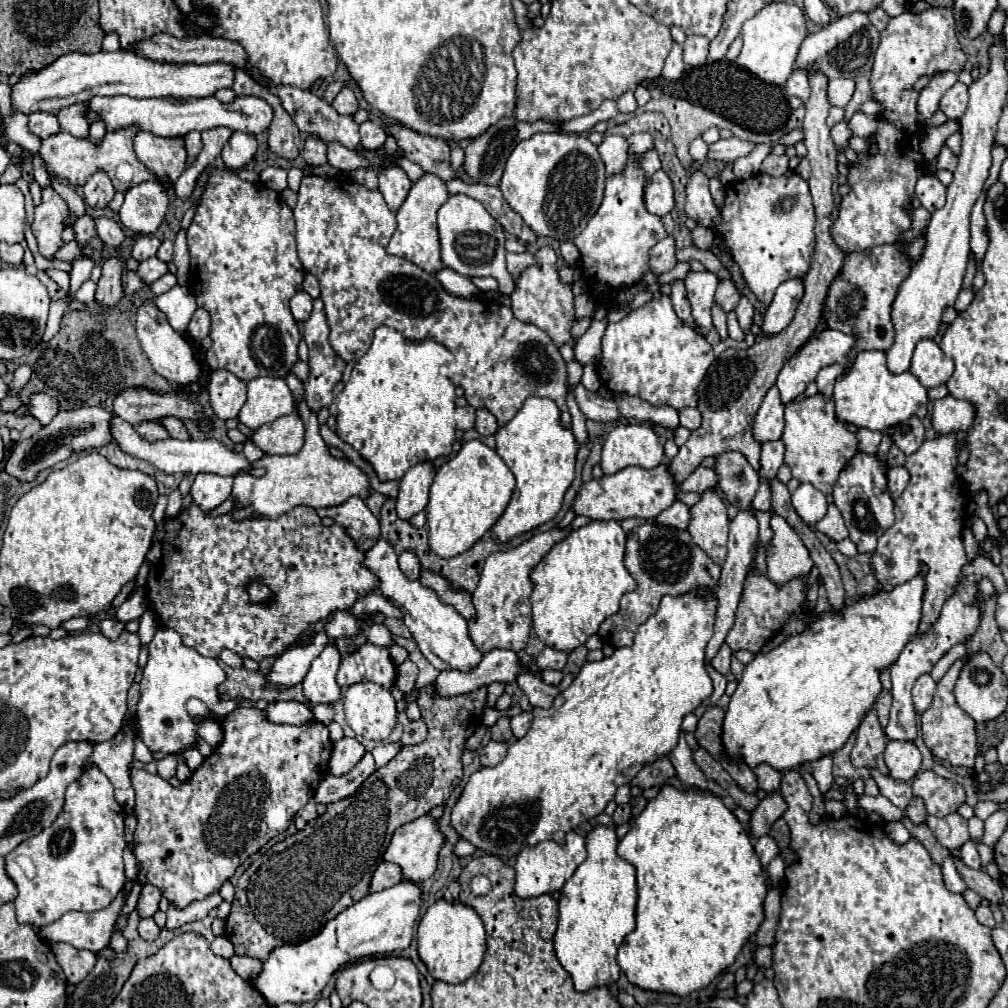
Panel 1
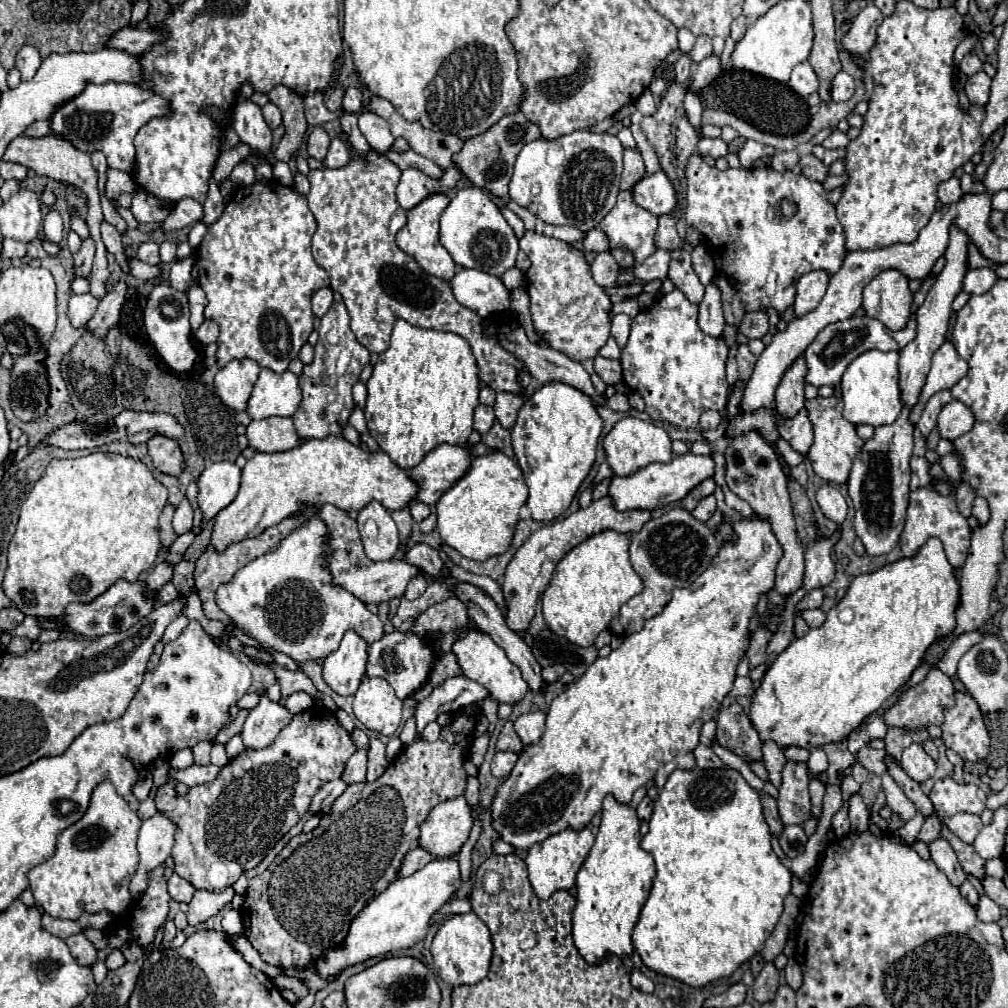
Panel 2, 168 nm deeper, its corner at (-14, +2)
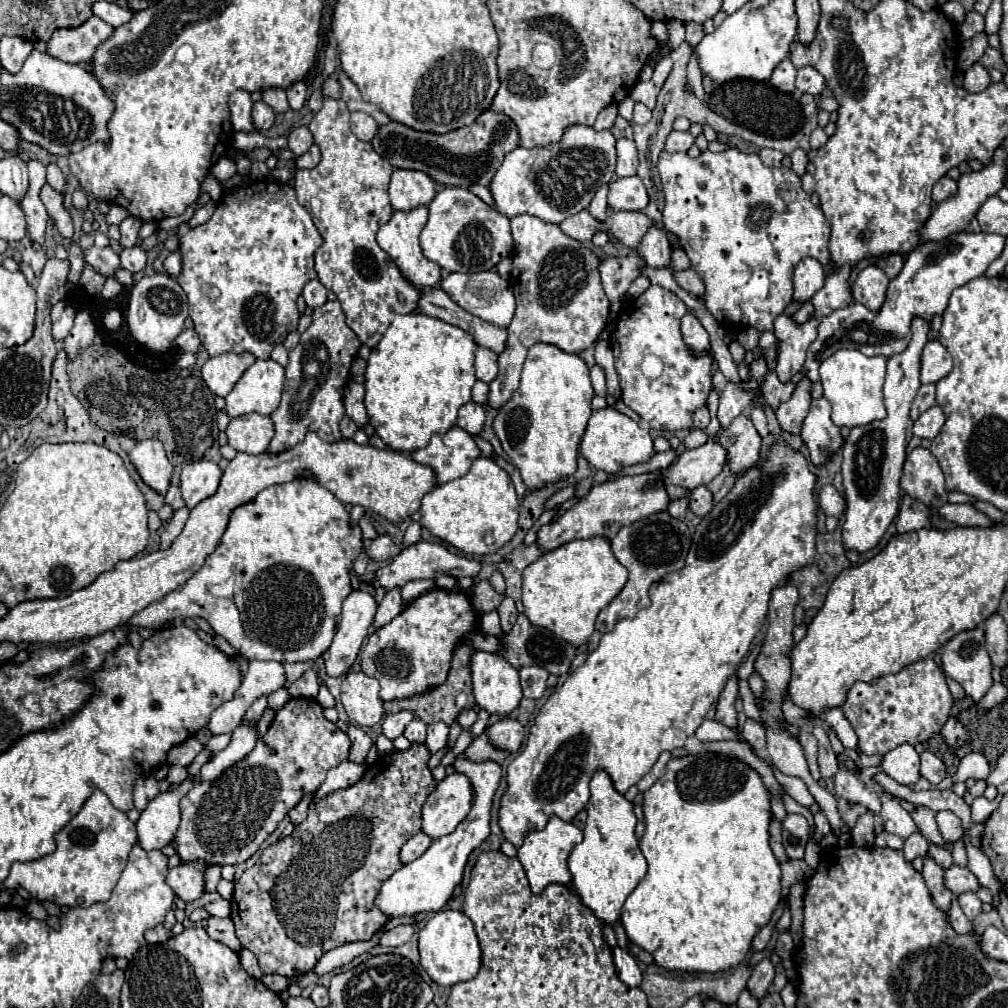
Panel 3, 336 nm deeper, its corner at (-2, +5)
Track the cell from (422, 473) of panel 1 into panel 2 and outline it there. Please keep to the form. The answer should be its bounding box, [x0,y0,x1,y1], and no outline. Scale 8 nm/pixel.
[410,443,470,505]

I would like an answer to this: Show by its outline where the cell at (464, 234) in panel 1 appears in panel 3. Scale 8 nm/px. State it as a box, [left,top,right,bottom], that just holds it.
[420,186,510,272]

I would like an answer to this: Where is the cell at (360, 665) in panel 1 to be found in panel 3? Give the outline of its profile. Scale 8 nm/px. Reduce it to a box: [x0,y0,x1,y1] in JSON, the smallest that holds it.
[360,588,478,700]

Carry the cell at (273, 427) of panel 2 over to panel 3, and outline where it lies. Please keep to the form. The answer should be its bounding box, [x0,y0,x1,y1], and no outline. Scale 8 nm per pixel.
[226,414,274,454]

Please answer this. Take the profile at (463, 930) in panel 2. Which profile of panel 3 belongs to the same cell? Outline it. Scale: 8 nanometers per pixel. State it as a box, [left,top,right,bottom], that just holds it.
[418,910,482,986]

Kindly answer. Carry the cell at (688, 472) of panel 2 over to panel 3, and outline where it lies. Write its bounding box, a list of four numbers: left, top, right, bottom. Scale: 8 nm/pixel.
[662,440,726,490]

